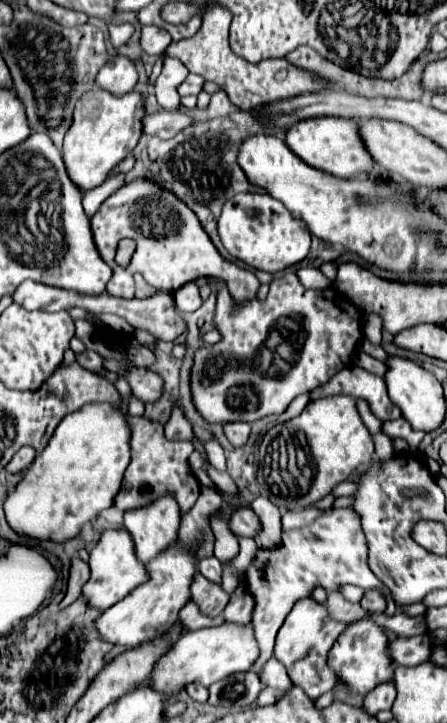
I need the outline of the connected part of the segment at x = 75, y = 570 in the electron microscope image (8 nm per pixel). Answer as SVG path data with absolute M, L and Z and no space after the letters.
M72 557L70 563L70 575L68 575L68 587L66 587L66 595L60 601L60 609L68 607L68 603L74 603L80 597L80 587L88 581L88 565L80 559L80 557Z

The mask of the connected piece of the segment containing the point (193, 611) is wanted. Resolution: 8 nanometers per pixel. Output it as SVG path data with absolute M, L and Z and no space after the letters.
M188 601L182 609L180 609L180 621L184 623L184 629L198 629L198 627L214 627L214 625L222 625L224 619L218 617L204 617L194 601Z

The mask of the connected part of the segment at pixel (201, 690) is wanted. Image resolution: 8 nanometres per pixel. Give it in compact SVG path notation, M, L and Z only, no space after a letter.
M190 683L190 687L186 687L186 693L194 699L194 701L200 701L200 703L206 703L208 701L208 689L206 687L200 687L196 683Z

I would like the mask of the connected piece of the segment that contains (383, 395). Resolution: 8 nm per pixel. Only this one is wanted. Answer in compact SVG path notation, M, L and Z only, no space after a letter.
M352 365L342 369L338 375L334 375L330 379L330 385L322 385L318 389L312 391L310 399L320 399L320 397L328 397L328 395L350 395L350 397L362 397L370 403L372 413L380 419L380 421L390 421L390 419L398 419L400 417L400 409L390 401L388 391L386 391L386 383L382 377Z

